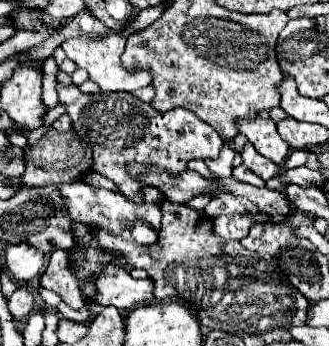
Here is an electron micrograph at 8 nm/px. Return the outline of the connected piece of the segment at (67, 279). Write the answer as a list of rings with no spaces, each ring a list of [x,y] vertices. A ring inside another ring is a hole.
[[[68,250],[52,252],[50,264],[48,264],[46,272],[40,278],[40,284],[44,288],[48,288],[48,290],[54,290],[68,306],[72,306],[76,310],[86,306],[85,301],[81,297],[78,278],[74,274]]]

